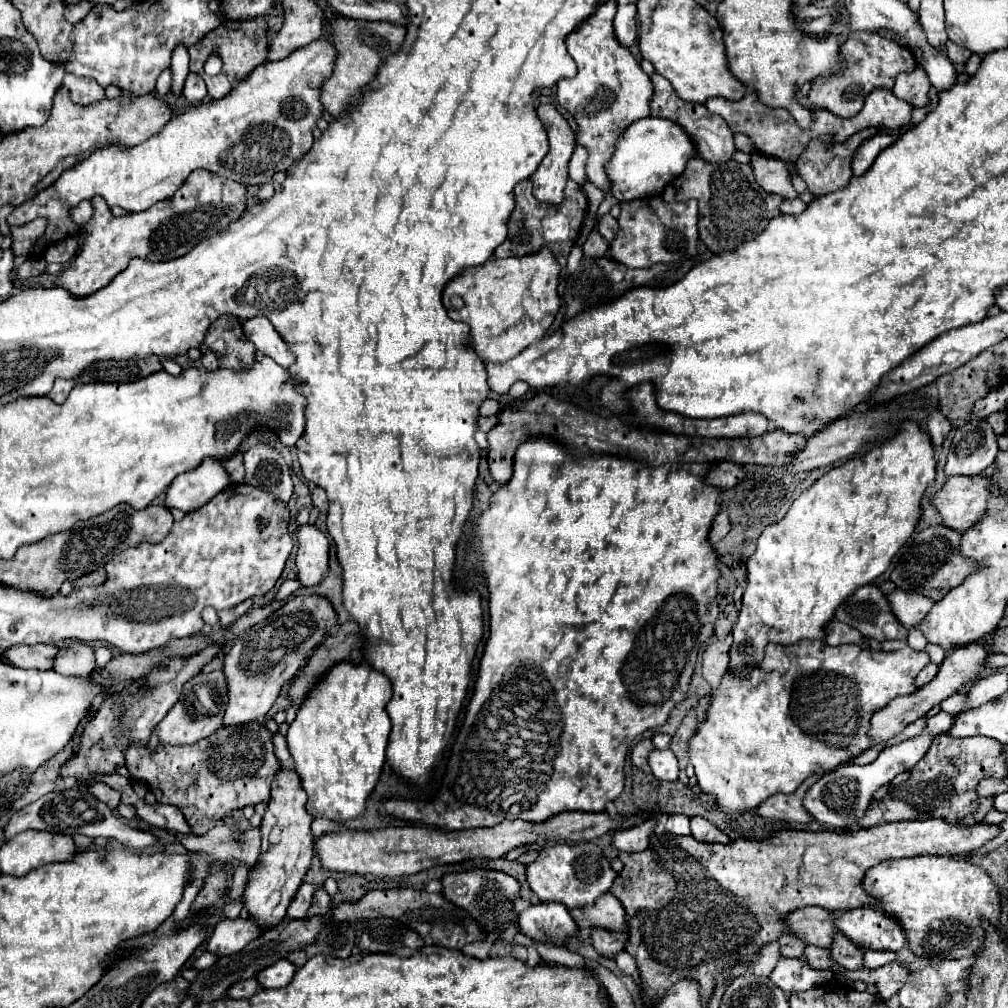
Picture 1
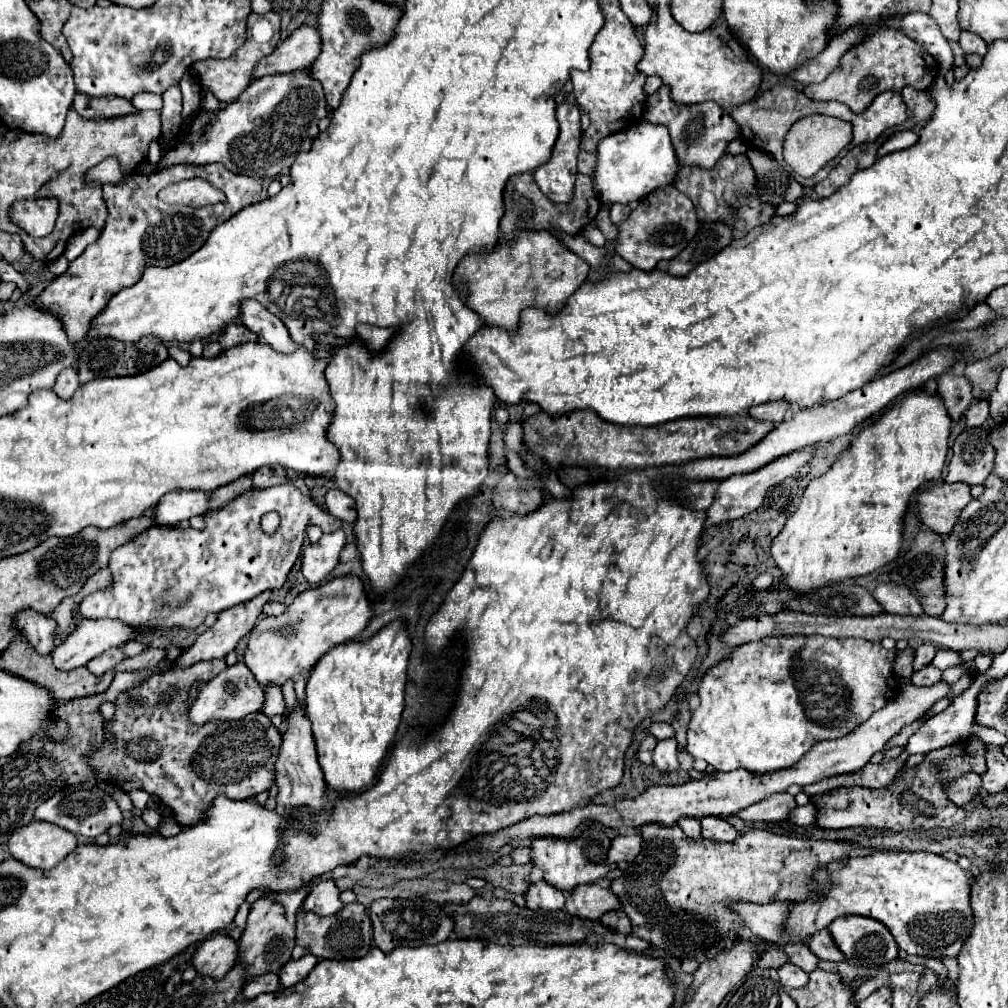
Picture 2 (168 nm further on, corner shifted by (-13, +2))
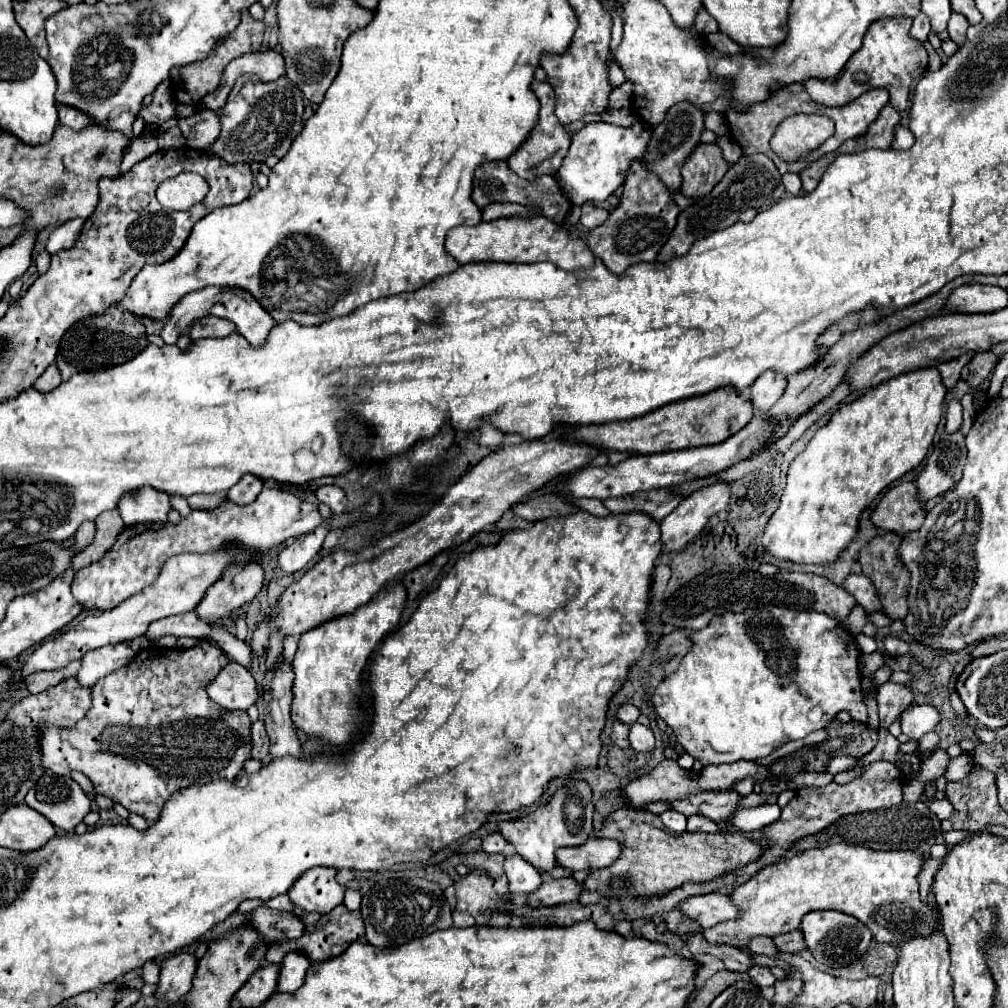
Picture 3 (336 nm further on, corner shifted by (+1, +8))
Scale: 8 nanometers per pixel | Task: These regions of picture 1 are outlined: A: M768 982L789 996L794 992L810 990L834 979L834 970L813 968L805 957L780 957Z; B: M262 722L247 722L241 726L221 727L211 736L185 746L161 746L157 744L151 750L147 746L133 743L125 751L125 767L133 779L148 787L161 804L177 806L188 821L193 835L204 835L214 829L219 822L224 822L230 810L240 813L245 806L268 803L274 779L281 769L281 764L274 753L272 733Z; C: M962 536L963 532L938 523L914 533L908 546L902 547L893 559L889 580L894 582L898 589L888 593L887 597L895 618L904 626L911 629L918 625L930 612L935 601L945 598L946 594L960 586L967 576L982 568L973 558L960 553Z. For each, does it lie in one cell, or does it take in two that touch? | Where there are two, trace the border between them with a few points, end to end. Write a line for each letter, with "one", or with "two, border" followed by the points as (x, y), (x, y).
A: one
B: one
C: two, border (898, 589), (922, 593), (934, 601)

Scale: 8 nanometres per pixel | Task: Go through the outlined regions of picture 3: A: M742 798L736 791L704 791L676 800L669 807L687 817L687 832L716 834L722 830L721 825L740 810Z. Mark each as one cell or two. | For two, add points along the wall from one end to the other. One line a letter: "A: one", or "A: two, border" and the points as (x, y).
A: two, border (687, 817), (700, 813), (721, 824)

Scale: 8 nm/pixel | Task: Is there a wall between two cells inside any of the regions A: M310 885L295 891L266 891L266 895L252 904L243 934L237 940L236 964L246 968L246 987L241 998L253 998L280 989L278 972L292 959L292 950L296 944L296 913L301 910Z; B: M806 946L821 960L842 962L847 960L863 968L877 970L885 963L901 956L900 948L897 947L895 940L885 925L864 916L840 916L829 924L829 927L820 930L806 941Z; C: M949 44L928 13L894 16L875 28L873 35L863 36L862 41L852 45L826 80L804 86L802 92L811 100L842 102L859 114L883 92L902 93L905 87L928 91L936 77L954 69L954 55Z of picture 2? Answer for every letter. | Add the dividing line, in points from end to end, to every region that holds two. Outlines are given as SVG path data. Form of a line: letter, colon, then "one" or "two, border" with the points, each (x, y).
A: two, border (277, 973), (268, 972), (263, 975), (257, 975), (246, 983)
B: two, border (825, 929), (829, 932), (834, 945), (846, 959)
C: two, border (882, 25), (899, 27), (917, 41), (937, 61), (939, 75)

